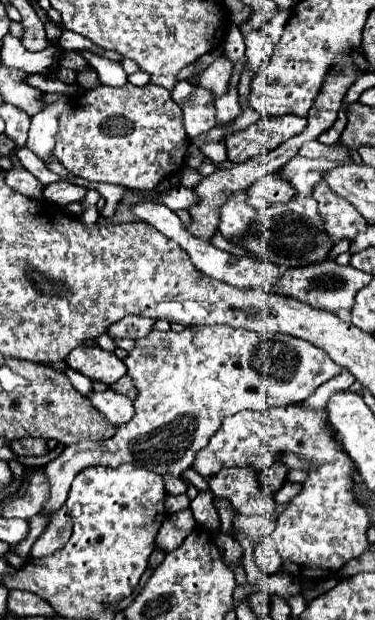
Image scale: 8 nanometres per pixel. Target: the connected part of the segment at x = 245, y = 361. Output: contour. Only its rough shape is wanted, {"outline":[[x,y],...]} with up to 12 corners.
{"outline":[[152,330],[124,358],[136,416],[44,466],[64,506],[88,466],[180,476],[242,410],[342,370],[288,334]]}

